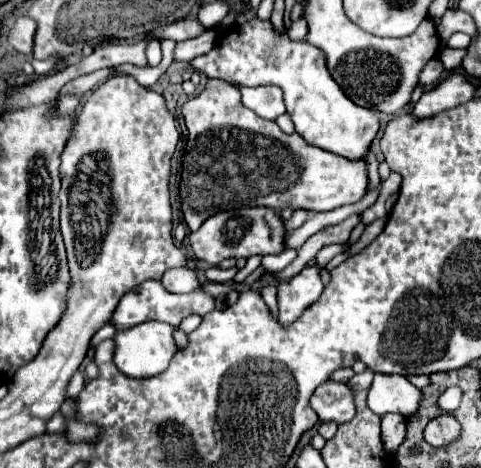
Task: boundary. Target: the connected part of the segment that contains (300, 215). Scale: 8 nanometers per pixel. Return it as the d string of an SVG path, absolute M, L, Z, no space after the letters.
M296 210L294 214L292 214L292 218L286 222L286 232L290 234L292 230L296 230L296 228L300 228L306 220L310 220L314 217L316 213L308 210Z

